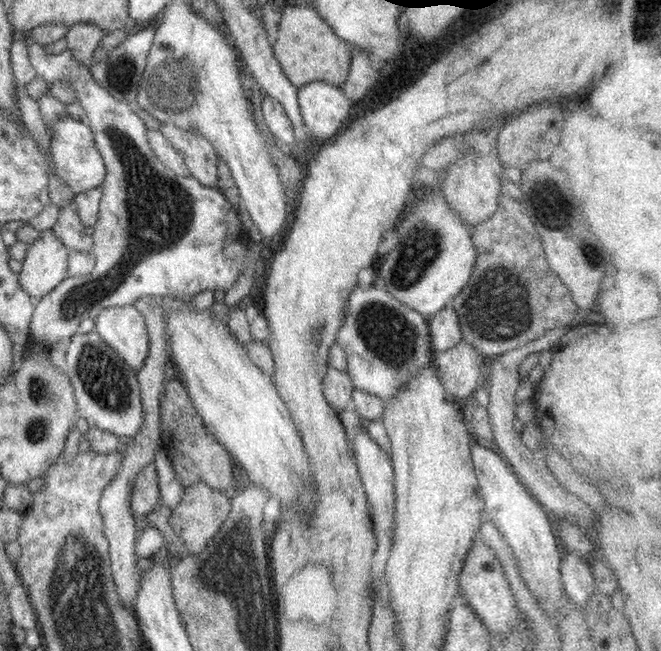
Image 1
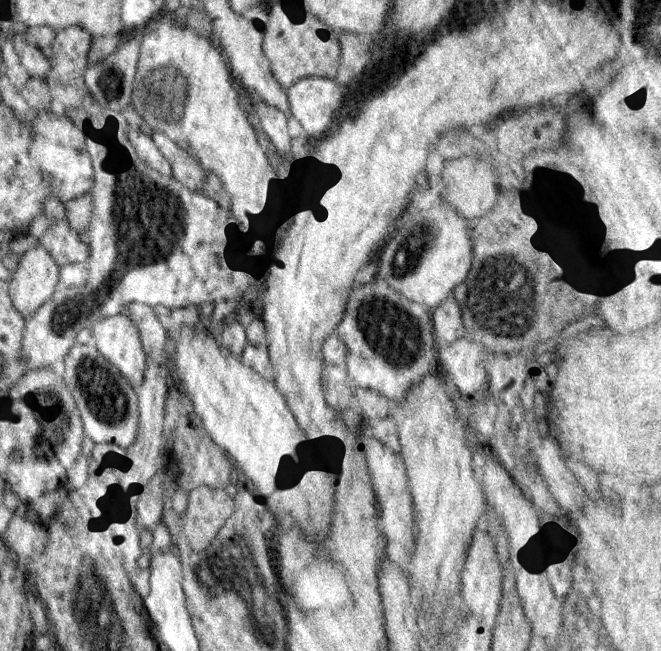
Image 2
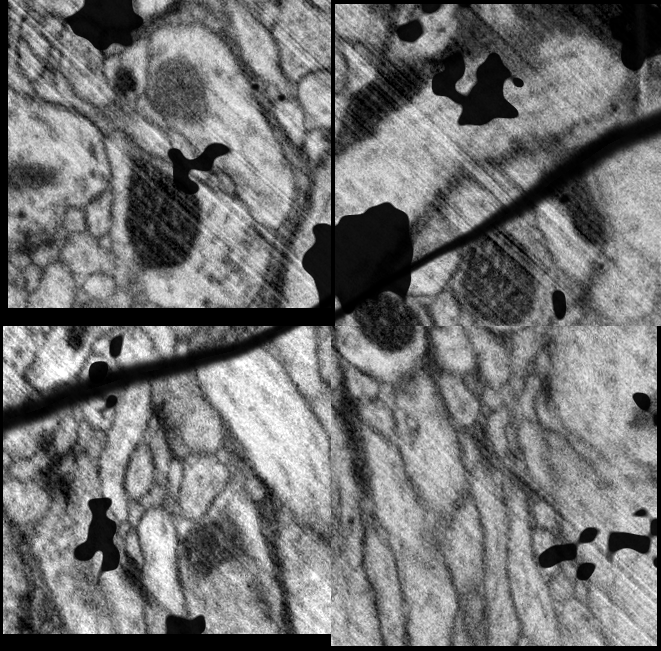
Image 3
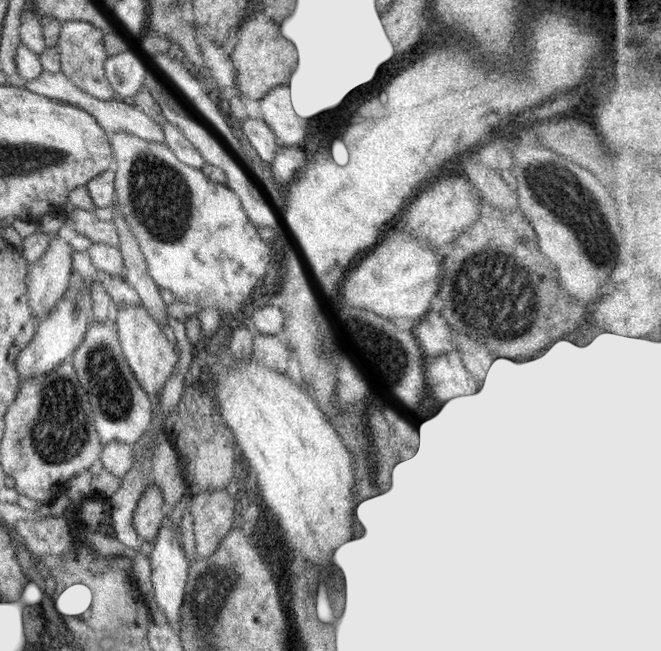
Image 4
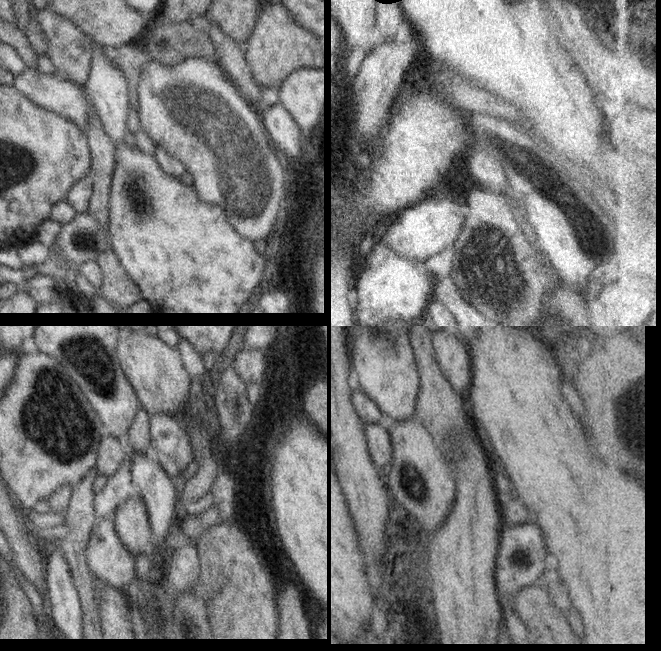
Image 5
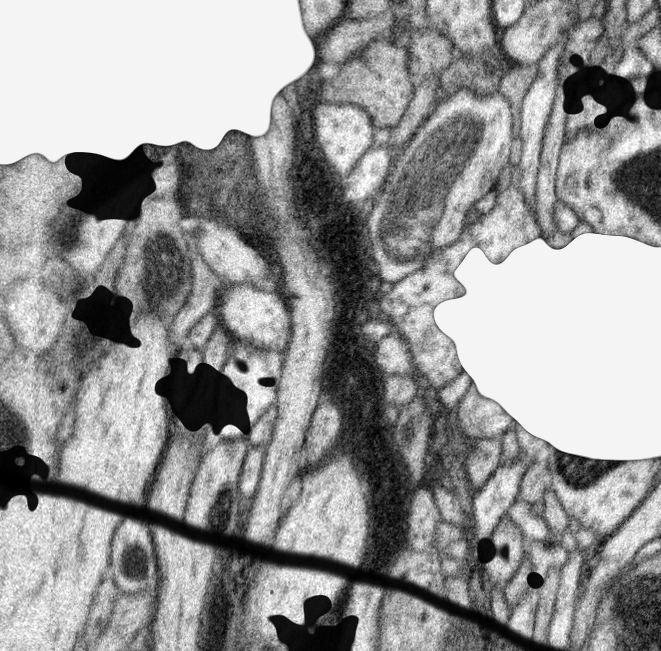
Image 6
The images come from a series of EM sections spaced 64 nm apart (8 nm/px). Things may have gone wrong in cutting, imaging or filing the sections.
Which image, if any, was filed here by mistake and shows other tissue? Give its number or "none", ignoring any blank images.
none

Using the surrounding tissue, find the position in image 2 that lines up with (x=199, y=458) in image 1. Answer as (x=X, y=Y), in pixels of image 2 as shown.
(x=200, y=459)

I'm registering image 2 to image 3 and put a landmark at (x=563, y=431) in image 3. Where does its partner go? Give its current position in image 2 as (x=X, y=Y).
(x=572, y=446)

